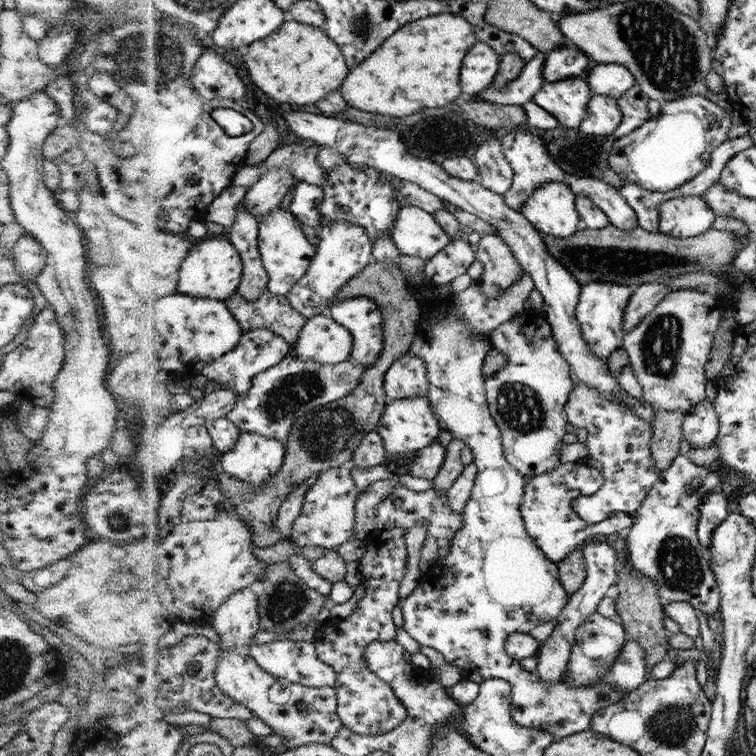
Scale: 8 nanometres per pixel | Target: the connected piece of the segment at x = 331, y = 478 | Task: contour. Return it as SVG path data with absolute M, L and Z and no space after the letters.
M340 467L321 473L318 477L318 484L312 486L312 490L308 492L307 504L294 525L294 534L291 536L294 545L298 547L312 545L332 550L335 546L347 544L350 538L354 536L354 530L356 530L356 509L360 493L361 490L353 477L352 469Z

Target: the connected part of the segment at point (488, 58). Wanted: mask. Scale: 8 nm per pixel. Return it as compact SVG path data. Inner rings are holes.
M476 41L466 53L461 69L462 92L474 96L492 86L500 69L500 55L488 45Z

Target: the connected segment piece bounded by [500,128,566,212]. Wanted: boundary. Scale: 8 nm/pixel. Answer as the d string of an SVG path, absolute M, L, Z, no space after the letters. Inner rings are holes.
M532 128L516 130L511 129L501 139L501 149L506 160L513 170L513 181L511 187L502 195L502 198L516 211L522 212L522 203L530 198L532 192L538 189L542 183L552 181L564 182L566 172L558 165L558 162L550 156L546 139L542 135L535 134Z

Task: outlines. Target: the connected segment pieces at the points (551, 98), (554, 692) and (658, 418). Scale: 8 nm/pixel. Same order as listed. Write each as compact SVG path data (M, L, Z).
M578 76L545 82L531 101L556 116L560 125L576 128L588 115L592 96L589 82Z
M448 292L448 298L451 298L451 306L447 307L446 311L443 311L442 318L439 320L439 326L444 326L444 328L436 328L436 332L432 334L430 338L430 344L428 342L422 342L422 348L420 348L421 342L421 328L420 321L418 327L418 334L413 346L410 347L409 351L412 355L418 355L424 359L424 365L426 365L426 372L429 377L429 394L427 398L431 400L431 406L434 407L435 415L438 418L438 422L441 423L443 430L448 430L451 432L452 438L462 440L466 443L471 449L474 457L473 463L476 464L478 474L476 474L476 480L474 488L470 494L470 498L465 504L463 514L464 514L464 525L458 529L458 533L451 538L450 553L444 558L442 565L445 565L445 568L448 568L452 572L452 579L449 583L443 586L439 591L436 591L433 587L423 586L420 589L414 589L406 596L402 598L398 605L402 609L404 624L403 629L410 634L416 642L419 642L421 646L430 646L434 648L444 656L444 660L448 661L450 664L460 668L461 676L463 680L470 680L477 683L481 683L484 679L487 678L501 678L506 682L510 683L512 686L512 704L511 704L511 718L515 723L518 723L520 726L526 726L527 728L536 728L537 730L548 730L552 734L553 738L560 740L560 738L566 738L574 732L582 732L582 730L588 730L590 722L593 720L594 714L597 710L605 709L607 706L613 705L622 699L622 690L616 688L614 684L605 683L604 681L601 684L594 684L592 686L586 687L572 687L568 685L565 681L558 681L556 683L548 683L548 681L542 681L540 675L536 670L529 671L521 665L521 662L517 659L514 659L508 652L505 650L506 641L508 640L510 634L514 632L521 632L530 634L530 636L537 638L539 641L545 641L548 637L552 636L553 630L557 628L557 622L560 620L560 614L562 609L569 602L569 591L567 591L560 581L560 574L558 574L557 563L550 559L540 547L537 546L537 543L534 542L532 536L528 533L528 528L525 526L524 516L521 514L521 504L525 492L525 475L518 472L517 467L510 463L505 457L504 453L504 443L501 440L501 430L497 426L496 420L492 416L492 412L489 410L488 406L488 391L485 388L485 378L482 376L482 368L484 364L484 358L486 358L487 352L492 347L489 342L489 338L492 335L485 335L484 337L475 337L472 339L469 336L471 332L461 320L462 316L458 316L455 313L453 308L453 302L455 302L456 293Z
M656 410L653 436L650 437L650 454L660 471L672 466L672 460L680 455L684 439L685 413Z

